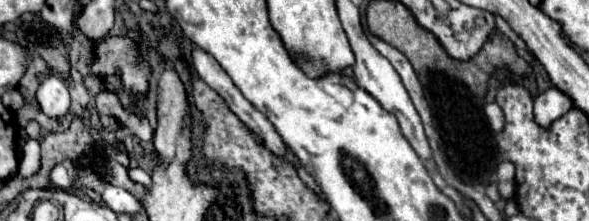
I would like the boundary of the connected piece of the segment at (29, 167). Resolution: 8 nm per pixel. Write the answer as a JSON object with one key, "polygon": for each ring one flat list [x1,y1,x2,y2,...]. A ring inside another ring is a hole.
{"polygon":[[27,139,25,147,23,147,23,157,19,163,19,177,21,179,29,179,33,175,37,175,41,167,41,153,39,153,39,141,35,139]]}

